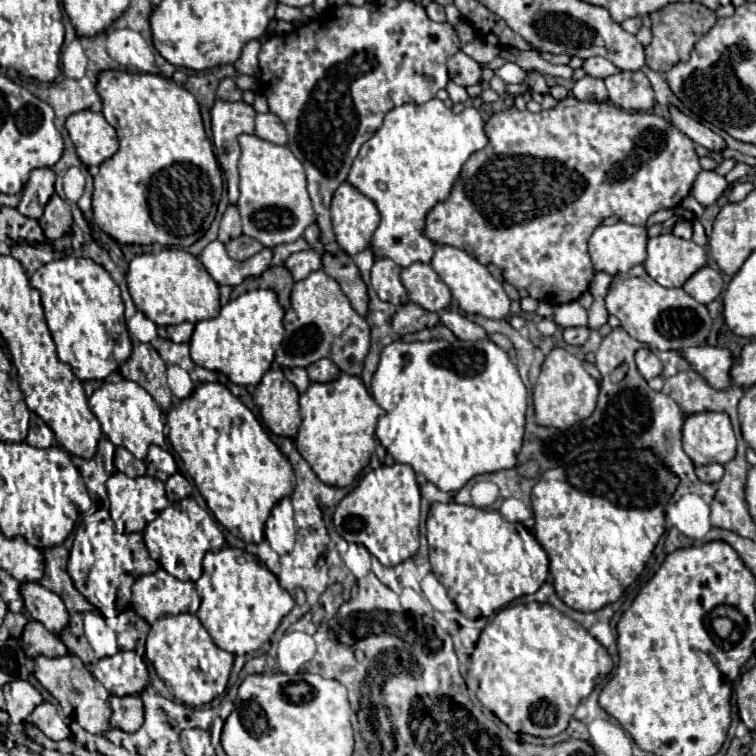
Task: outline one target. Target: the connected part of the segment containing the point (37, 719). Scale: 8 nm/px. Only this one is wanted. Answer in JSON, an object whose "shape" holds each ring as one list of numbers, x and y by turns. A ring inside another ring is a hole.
{"shape":[[41,703,31,715,29,715,29,723,33,723,35,727,39,727,49,739,53,741,61,741,61,739,69,739,71,737,71,729,67,727,67,723,59,717,57,707,51,703]]}

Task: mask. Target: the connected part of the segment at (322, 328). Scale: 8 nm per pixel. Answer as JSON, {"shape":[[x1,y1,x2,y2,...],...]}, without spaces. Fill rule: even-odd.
{"shape":[[321,269,313,271,307,279,297,281,291,291,291,307,283,317,285,337,275,353,281,367,307,367,323,357,331,359,343,373,361,375,361,361,369,353,371,331,359,313,355,313,345,299,339,283,327,277]]}

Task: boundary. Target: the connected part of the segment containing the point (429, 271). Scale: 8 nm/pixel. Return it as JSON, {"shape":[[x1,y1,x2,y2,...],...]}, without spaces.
{"shape":[[413,263,401,269,401,281,409,299,427,311,443,311,451,303,449,287,427,263]]}

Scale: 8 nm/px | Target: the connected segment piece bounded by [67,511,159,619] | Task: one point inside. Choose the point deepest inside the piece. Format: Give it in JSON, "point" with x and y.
{"point":[103,566]}

